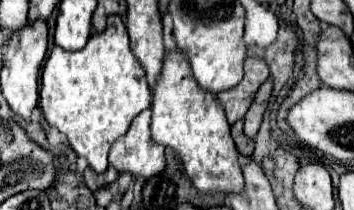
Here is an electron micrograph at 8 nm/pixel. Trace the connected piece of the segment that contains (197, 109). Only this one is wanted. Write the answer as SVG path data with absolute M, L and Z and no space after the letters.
M179 48L165 52L161 74L151 88L151 134L153 140L179 152L185 172L197 190L243 192L243 172L237 162L237 148L231 138L231 126L215 94L199 88L187 54Z

